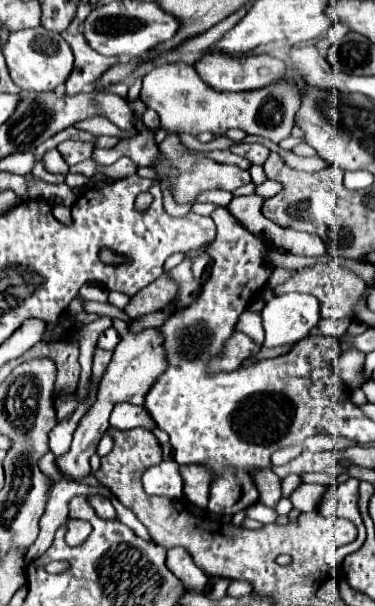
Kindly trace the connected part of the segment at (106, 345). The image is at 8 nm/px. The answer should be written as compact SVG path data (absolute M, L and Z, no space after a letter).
M110 327L110 329L106 329L106 331L98 337L98 347L104 349L104 351L114 351L114 347L118 345L118 339L120 339L118 331L116 331L114 327Z

